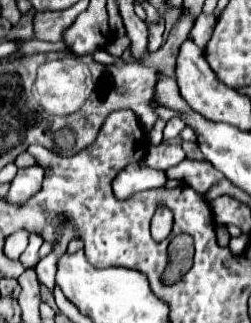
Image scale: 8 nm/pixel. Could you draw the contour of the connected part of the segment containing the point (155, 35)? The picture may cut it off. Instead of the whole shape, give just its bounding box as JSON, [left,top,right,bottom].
[147,21,163,53]

